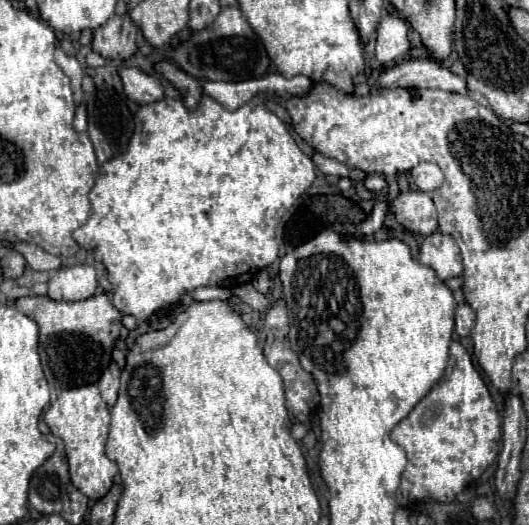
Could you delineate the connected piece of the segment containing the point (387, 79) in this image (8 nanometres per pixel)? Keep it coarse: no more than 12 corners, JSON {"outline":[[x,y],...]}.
{"outline":[[407,59],[381,87],[433,87],[471,95],[467,81],[437,59]]}

